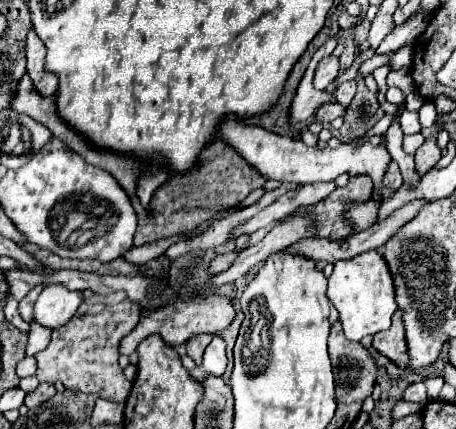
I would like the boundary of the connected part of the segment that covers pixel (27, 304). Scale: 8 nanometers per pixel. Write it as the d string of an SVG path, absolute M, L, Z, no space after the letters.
M37 284L37 286L31 288L29 294L19 302L19 314L21 314L23 320L33 320L33 306L35 306L35 300L37 300L37 296L41 294L41 290L43 290L43 286Z

